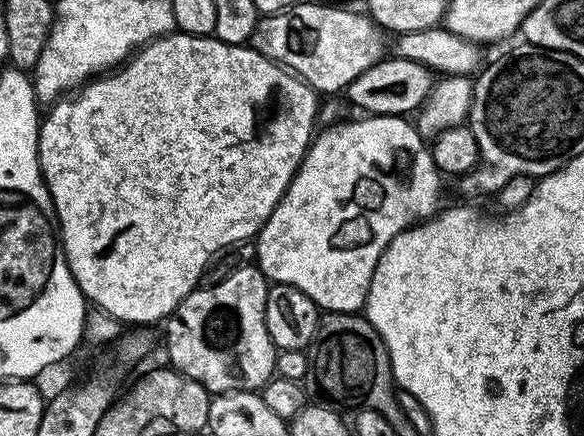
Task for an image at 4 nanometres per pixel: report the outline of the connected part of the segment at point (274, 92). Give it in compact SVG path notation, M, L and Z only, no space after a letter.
M177 30L171 32L168 36L160 36L156 40L151 40L149 44L142 45L141 48L137 49L137 51L131 55L125 64L83 84L82 87L77 89L73 94L59 99L57 103L51 107L54 109L52 109L47 116L45 113L44 119L41 121L38 130L38 161L40 162L42 177L48 186L50 197L54 203L54 219L58 222L62 249L66 255L68 266L72 270L72 278L76 278L82 295L86 297L87 301L89 301L97 311L106 313L106 315L111 316L113 320L117 320L126 326L150 326L146 324L154 324L157 320L159 320L159 322L165 321L178 309L180 302L184 302L184 298L188 298L188 294L199 287L202 275L206 272L206 267L210 265L219 254L233 249L235 244L250 242L257 237L258 231L264 226L264 222L270 217L272 210L276 210L280 198L288 190L292 178L304 158L306 149L310 147L311 139L316 132L319 107L319 93L315 92L306 81L298 79L295 73L283 68L281 64L275 64L274 61L269 60L264 54L260 54L254 47L247 46L246 44L229 44L228 42L220 42L214 36L193 36L187 32L179 32Z

